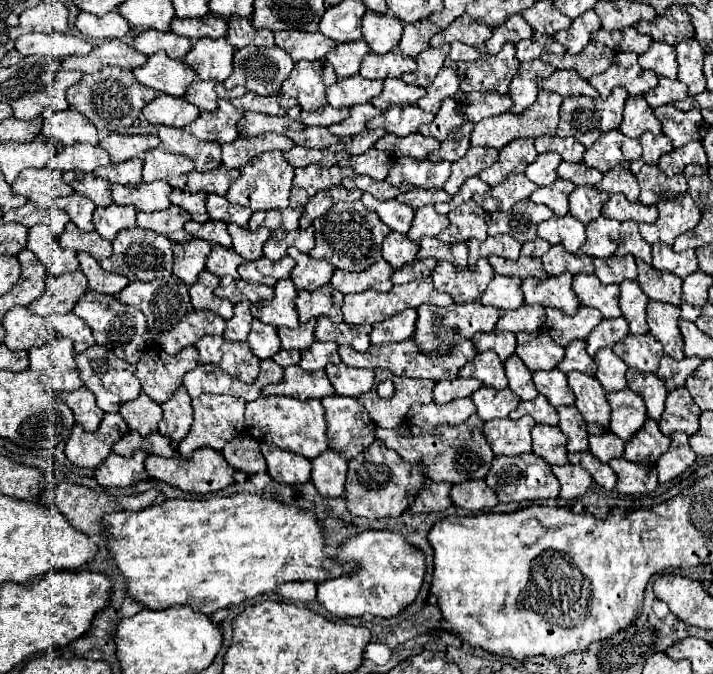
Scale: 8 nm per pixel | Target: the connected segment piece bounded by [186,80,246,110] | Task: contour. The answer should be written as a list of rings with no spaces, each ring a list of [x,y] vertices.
[[[194,80],[194,84],[190,84],[190,88],[186,90],[186,100],[196,104],[200,110],[214,110],[220,98],[236,98],[242,96],[244,92],[246,90],[242,86],[234,90],[226,90],[224,84],[218,80],[208,80],[208,82]]]

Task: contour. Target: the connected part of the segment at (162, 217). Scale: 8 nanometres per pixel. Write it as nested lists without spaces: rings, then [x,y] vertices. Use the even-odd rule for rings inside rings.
[[[170,206],[166,210],[160,212],[138,212],[136,214],[136,224],[140,228],[158,232],[162,236],[166,236],[172,242],[186,242],[190,240],[190,236],[184,230],[184,222],[188,222],[190,216],[186,210],[178,208],[178,206]]]

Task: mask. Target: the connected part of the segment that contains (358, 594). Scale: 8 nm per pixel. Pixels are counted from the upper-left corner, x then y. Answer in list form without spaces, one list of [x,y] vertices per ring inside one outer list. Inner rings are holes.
[[[364,530],[340,546],[338,560],[350,558],[358,560],[358,568],[354,572],[318,584],[318,602],[330,614],[338,618],[360,618],[366,614],[394,618],[416,600],[424,582],[426,556],[402,534],[388,530]]]

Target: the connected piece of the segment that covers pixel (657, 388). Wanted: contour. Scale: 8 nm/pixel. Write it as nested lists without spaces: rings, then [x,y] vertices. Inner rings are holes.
[[[632,368],[626,372],[626,380],[628,380],[628,388],[644,398],[648,416],[658,422],[664,412],[664,402],[668,396],[664,382],[652,372],[646,374],[646,372],[638,372]]]

